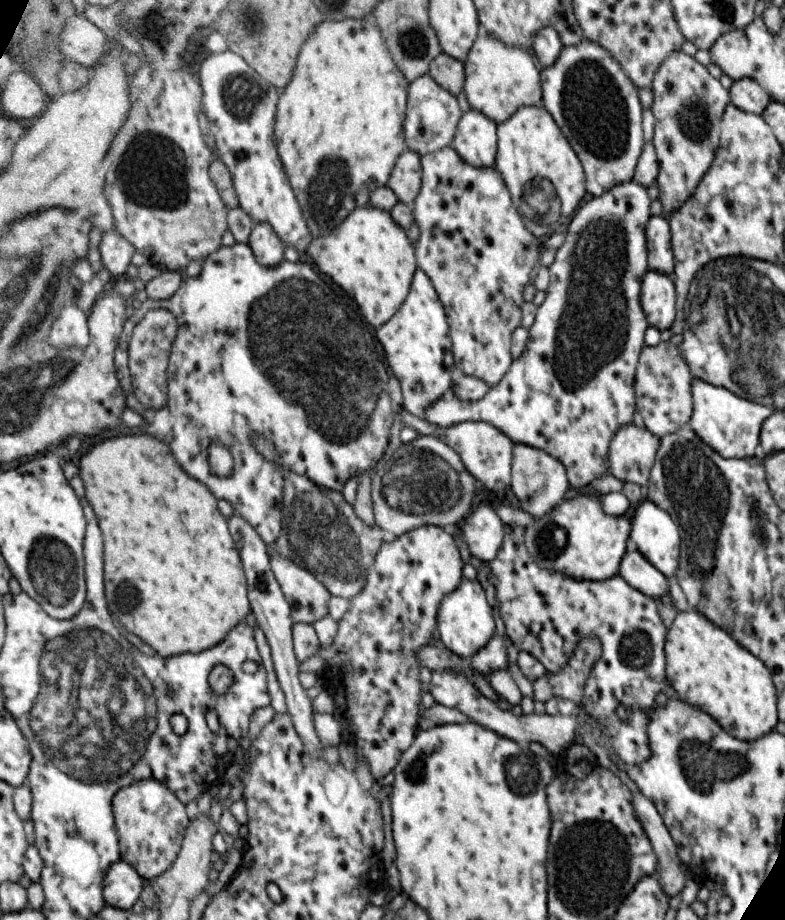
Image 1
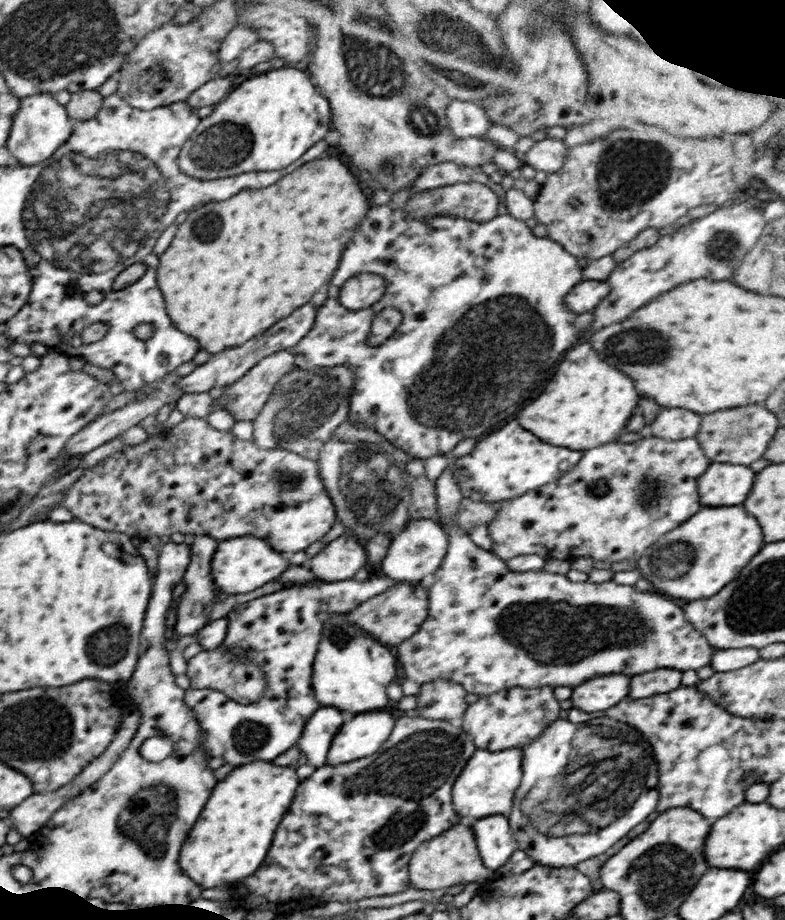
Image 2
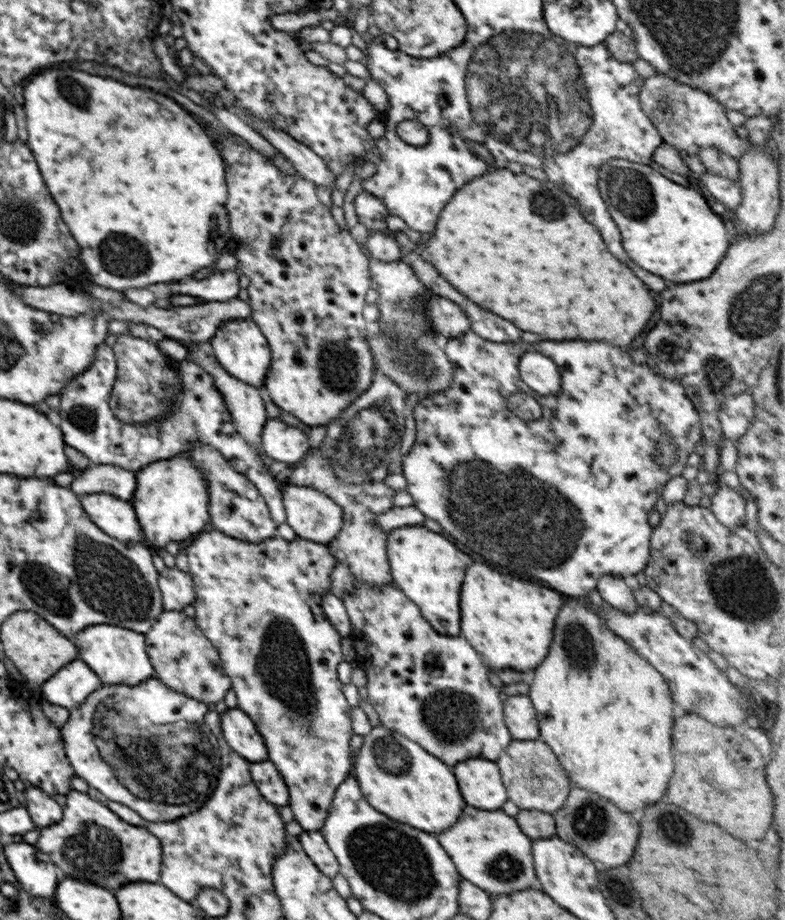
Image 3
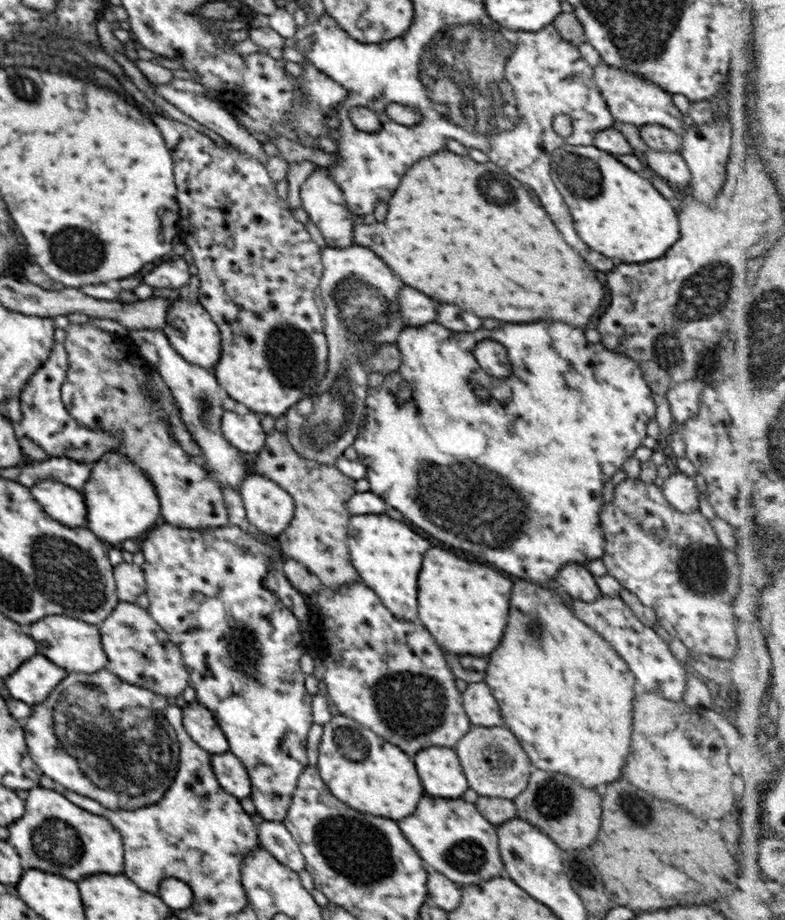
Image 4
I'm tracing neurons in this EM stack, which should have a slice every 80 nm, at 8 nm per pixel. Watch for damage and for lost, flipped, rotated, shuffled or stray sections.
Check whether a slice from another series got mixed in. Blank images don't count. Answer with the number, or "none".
none

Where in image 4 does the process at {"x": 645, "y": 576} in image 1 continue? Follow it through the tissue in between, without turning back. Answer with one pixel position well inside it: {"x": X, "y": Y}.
{"x": 75, "y": 474}

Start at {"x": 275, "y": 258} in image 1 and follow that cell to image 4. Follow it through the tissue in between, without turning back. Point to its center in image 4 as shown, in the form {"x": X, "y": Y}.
{"x": 576, "y": 579}

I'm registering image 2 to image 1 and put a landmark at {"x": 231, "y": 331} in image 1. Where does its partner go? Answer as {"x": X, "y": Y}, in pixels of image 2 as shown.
{"x": 490, "y": 278}

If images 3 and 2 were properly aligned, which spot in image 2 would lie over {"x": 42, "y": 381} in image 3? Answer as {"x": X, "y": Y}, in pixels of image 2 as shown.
{"x": 201, "y": 764}

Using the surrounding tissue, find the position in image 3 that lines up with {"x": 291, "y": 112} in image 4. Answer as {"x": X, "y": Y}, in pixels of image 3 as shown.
{"x": 341, "y": 123}

